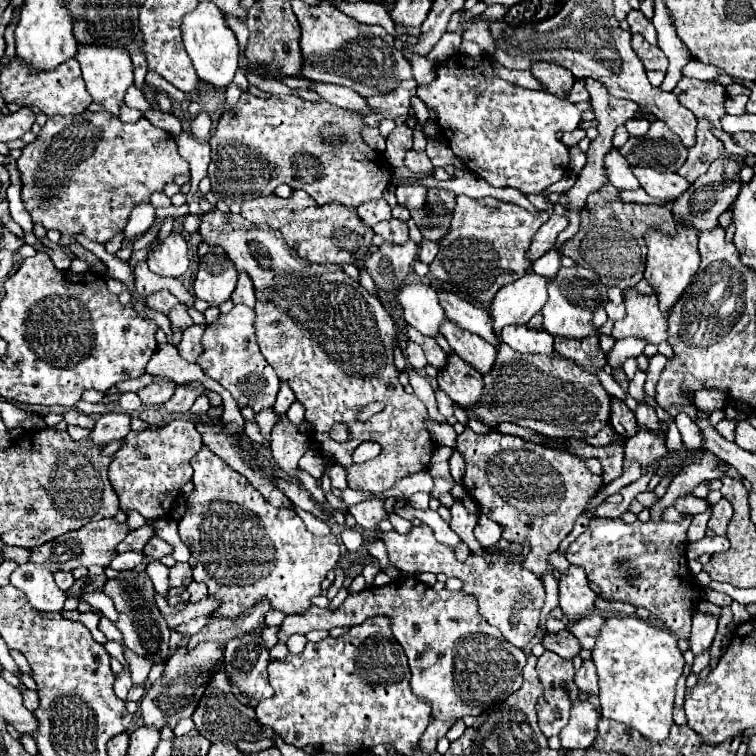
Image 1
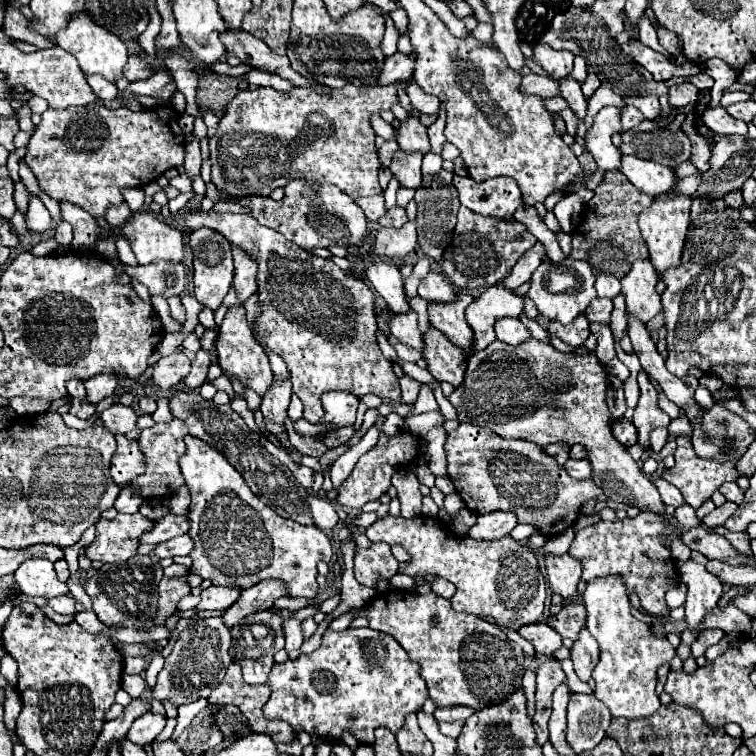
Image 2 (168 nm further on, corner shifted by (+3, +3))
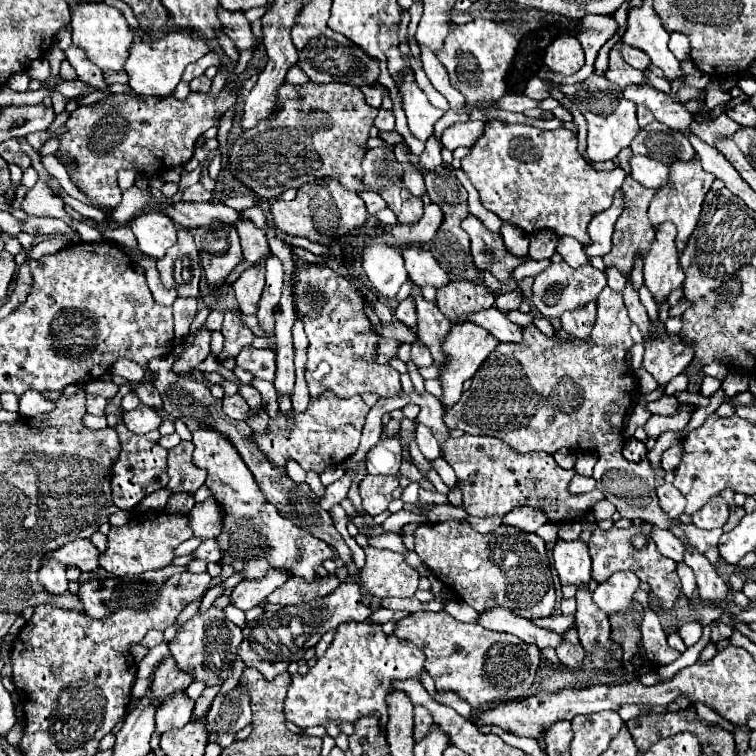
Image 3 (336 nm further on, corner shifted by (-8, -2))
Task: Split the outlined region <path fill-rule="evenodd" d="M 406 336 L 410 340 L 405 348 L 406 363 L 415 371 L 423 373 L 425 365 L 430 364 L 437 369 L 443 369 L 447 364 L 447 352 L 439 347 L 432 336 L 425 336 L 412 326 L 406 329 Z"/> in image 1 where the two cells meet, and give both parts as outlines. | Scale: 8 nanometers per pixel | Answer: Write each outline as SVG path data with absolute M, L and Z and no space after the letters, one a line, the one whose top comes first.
M408 326L406 329L406 336L411 342L419 344L419 347L423 349L428 364L437 369L444 368L445 364L447 364L448 353L439 347L434 337L425 336L416 331L412 326Z
M407 342L407 348L405 348L406 363L411 365L415 371L423 373L425 365L427 365L427 359L423 349L419 347L419 344L414 342Z

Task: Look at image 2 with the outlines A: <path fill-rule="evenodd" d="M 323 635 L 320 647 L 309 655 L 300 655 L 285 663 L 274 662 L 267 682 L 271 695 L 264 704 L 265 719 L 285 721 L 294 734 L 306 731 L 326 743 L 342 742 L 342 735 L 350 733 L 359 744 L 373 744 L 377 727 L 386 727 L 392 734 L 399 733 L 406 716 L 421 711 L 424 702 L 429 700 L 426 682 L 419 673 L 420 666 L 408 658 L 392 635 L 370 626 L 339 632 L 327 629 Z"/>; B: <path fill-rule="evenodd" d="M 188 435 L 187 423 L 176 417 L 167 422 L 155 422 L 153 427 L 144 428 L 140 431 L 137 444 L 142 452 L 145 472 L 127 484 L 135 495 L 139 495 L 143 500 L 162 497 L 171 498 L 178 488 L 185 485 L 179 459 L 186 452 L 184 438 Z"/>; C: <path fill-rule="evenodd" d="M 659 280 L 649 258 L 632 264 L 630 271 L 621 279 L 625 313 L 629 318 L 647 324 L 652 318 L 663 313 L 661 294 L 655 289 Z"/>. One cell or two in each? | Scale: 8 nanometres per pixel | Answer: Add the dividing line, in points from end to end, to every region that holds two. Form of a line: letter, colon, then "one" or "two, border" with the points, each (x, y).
A: one
B: one
C: one

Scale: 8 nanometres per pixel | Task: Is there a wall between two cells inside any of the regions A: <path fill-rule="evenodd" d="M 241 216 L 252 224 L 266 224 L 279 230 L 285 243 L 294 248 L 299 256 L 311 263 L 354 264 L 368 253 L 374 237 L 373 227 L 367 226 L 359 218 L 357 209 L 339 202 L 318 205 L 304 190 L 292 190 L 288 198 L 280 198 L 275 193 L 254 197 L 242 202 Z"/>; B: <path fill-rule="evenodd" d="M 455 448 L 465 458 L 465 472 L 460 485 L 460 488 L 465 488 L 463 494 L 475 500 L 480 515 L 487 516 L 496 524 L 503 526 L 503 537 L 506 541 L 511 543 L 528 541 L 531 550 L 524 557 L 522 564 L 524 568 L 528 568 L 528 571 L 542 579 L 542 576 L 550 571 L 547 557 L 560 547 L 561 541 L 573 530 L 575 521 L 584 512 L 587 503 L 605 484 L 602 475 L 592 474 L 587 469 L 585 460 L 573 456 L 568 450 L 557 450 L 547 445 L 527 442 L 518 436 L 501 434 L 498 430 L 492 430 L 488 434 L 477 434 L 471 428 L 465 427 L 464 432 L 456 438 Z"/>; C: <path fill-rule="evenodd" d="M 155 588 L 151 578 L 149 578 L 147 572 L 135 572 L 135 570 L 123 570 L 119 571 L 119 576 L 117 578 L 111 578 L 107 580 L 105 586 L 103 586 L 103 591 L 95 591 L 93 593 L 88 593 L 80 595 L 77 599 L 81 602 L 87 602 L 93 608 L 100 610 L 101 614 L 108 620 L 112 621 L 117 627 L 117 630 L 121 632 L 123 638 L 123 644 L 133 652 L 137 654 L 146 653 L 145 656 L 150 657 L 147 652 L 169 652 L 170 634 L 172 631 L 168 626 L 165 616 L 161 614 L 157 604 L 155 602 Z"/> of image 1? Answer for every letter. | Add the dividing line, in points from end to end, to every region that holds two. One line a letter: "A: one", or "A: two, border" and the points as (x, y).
A: one
B: one
C: two, border (102, 592), (112, 601), (116, 609), (117, 618), (114, 622)

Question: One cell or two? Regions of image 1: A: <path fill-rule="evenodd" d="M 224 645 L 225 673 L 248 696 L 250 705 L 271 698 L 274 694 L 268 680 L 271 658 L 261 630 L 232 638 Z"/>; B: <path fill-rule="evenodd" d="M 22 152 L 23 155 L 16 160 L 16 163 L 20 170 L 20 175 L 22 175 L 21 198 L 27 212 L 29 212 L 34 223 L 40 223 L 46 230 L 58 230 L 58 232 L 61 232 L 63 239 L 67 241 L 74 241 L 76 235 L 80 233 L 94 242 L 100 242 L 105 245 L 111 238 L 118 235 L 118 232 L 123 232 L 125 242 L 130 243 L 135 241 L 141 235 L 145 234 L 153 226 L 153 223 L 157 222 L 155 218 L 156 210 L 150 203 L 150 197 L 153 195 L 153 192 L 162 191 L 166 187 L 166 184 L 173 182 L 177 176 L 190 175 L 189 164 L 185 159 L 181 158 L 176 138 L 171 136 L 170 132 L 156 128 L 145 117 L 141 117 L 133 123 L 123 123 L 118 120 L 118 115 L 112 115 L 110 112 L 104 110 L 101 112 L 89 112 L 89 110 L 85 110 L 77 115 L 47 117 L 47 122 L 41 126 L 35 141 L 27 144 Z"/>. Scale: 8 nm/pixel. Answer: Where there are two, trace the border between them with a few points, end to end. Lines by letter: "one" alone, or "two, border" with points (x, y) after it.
A: one
B: two, border (149, 201), (139, 203), (130, 212), (122, 231)

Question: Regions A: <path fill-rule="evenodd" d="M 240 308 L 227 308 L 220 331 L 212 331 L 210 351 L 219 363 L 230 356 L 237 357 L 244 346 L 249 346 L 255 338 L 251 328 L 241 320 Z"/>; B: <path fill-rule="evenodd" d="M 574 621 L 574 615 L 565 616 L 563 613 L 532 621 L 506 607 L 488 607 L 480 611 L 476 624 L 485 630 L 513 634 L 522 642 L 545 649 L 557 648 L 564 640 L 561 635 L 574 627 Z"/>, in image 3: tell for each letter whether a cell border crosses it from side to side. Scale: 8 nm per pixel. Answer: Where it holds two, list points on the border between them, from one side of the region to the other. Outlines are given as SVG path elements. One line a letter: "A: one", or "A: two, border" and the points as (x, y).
A: two, border (220, 330), (223, 337), (223, 346), (217, 358), (218, 360)
B: two, border (531, 621), (538, 627), (550, 629), (561, 634)

